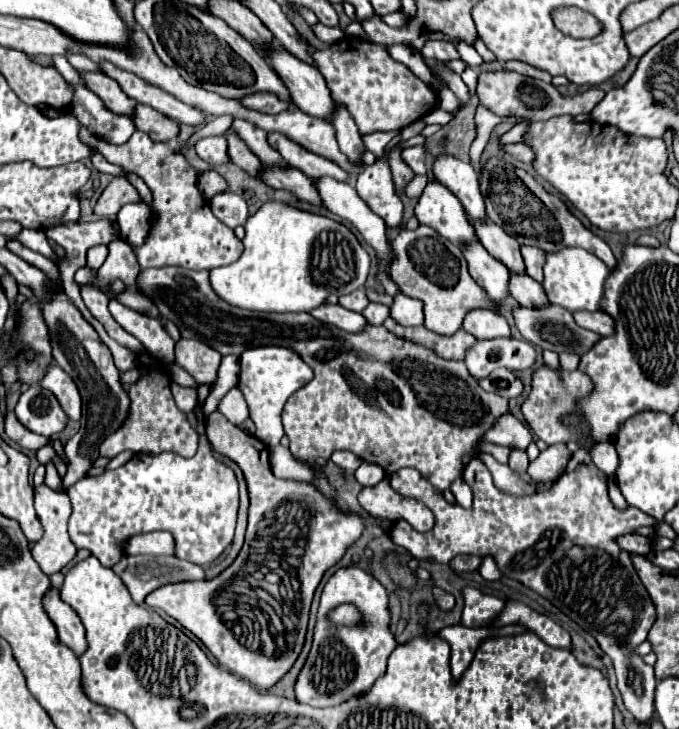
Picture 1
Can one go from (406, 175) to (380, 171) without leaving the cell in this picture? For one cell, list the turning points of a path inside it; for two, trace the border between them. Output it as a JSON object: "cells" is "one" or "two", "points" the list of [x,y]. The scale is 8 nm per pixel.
{"cells":"two","points":[[394,148],[393,152],[389,157],[389,165],[390,170],[392,171],[394,186],[397,195],[400,196]]}

